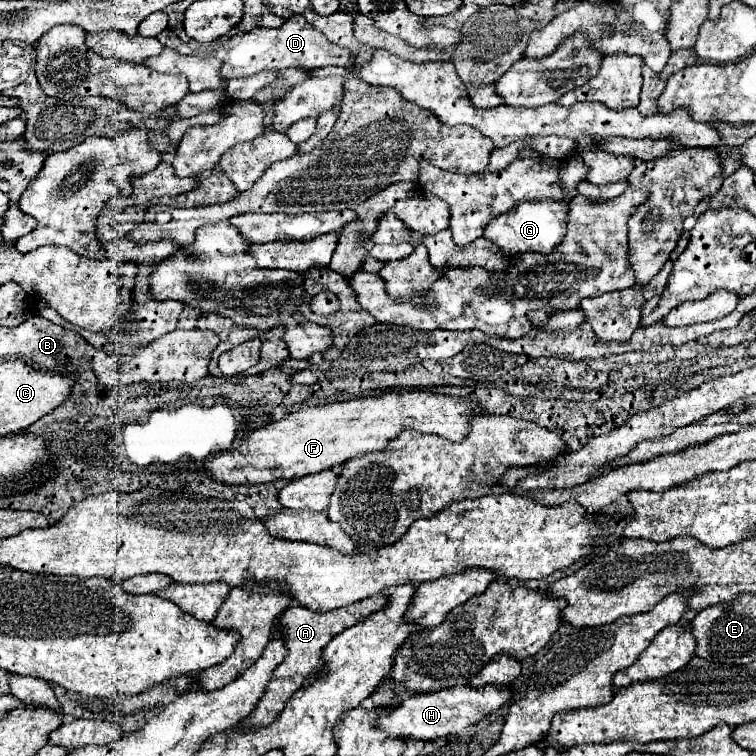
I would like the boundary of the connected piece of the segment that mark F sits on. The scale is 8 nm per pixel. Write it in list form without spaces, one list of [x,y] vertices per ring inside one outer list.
[[[388,392],[374,398],[356,398],[316,408],[302,408],[278,422],[270,422],[264,428],[250,432],[236,444],[238,448],[204,460],[204,472],[212,480],[226,486],[296,480],[328,470],[336,464],[344,464],[354,456],[382,450],[390,438],[398,436],[406,428],[460,442],[470,430],[470,412],[478,412],[476,402],[430,392]]]

